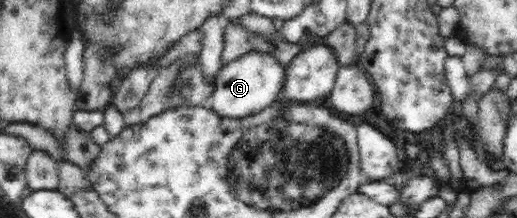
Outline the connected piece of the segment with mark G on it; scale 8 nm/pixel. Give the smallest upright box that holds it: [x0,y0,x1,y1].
[208,51,286,118]

